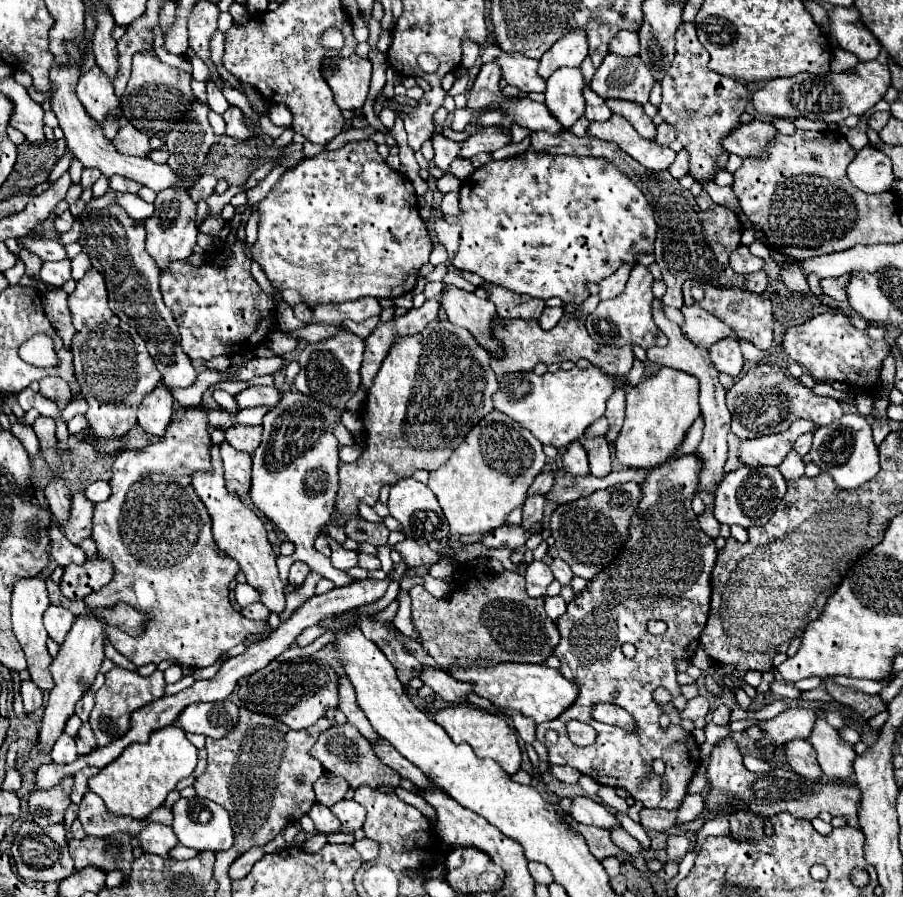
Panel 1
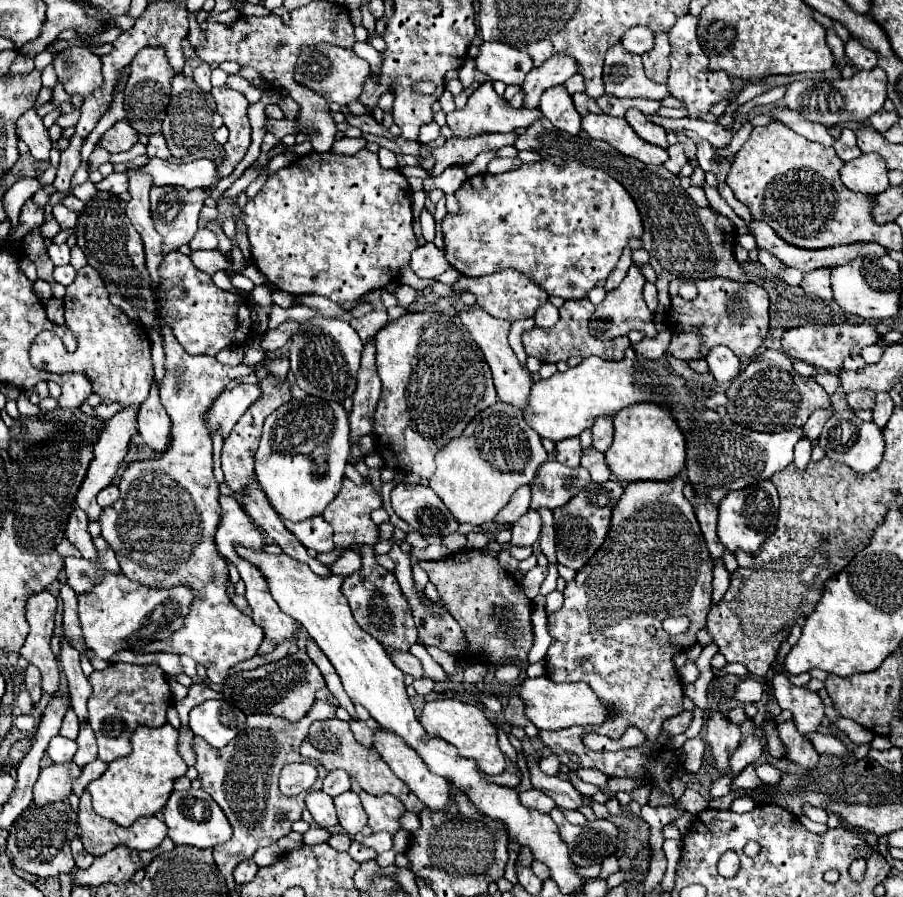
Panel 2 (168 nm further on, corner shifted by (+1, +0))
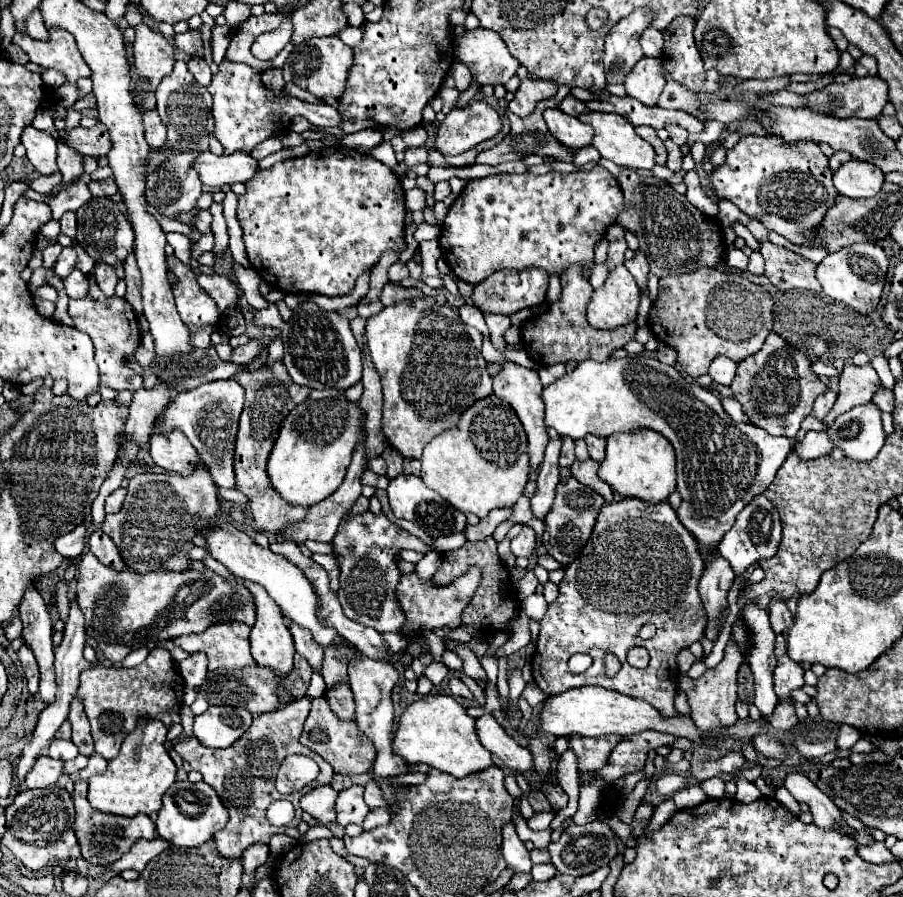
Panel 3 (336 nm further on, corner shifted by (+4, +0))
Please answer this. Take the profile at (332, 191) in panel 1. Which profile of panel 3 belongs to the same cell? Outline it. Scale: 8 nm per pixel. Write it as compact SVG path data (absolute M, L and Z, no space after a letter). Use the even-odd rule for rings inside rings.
M332 146L332 148L320 148L312 150L302 158L292 158L274 164L268 170L256 172L248 182L246 182L246 194L240 196L238 202L238 222L244 230L244 244L248 252L248 260L252 268L258 272L258 276L268 282L272 288L282 290L286 294L324 294L324 296L344 296L350 294L358 276L364 274L366 270L374 268L384 252L402 252L406 250L406 240L404 240L404 218L406 218L406 208L404 208L404 188L400 178L382 162L378 162L372 156L364 156L356 152L354 148L346 146Z

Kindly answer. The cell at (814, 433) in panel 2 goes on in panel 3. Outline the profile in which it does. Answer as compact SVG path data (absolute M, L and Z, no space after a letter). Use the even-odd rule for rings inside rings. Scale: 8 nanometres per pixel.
M826 390L822 396L818 396L816 398L816 402L814 402L814 416L822 422L824 420L824 416L830 412L830 408L834 406L834 402L836 402L836 394L832 392L832 390Z

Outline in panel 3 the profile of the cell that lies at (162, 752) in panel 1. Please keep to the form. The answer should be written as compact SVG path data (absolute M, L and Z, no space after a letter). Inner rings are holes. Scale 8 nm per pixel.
M140 720L138 724L142 730L124 738L122 750L108 762L108 770L88 780L88 802L98 812L116 816L136 816L140 812L154 814L162 808L162 794L176 782L176 764L164 748L168 728L158 720Z

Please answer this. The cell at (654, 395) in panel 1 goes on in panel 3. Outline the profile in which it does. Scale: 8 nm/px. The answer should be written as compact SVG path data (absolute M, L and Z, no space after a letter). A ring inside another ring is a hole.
M638 428L638 432L616 432L614 436L608 436L606 458L600 462L598 476L622 496L648 500L652 504L664 502L676 490L674 448L660 432L650 428Z

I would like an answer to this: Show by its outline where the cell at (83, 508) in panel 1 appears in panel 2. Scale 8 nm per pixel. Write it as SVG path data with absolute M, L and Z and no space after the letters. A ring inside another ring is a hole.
M123 408L111 420L105 422L105 430L103 430L99 442L95 444L95 460L89 466L85 484L81 484L81 490L77 494L77 506L89 514L89 520L97 520L101 516L101 506L97 504L97 494L103 488L107 488L113 482L113 478L117 476L117 470L129 452L129 442L135 432L137 432L137 408Z

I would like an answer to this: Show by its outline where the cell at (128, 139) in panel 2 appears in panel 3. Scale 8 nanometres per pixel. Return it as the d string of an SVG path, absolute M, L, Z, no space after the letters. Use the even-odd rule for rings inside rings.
M98 122L92 128L72 128L70 132L58 132L60 140L64 140L68 146L76 148L84 156L106 156L112 148L110 144L110 132L102 128L102 122Z

